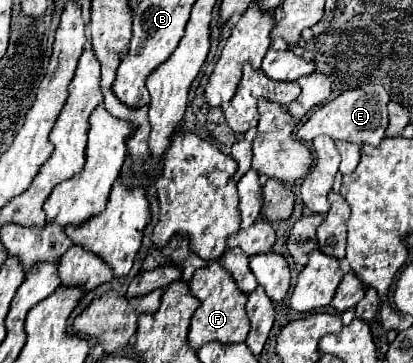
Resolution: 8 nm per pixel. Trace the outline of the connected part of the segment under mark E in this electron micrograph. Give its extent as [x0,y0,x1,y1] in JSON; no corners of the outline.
[297,84,389,146]

